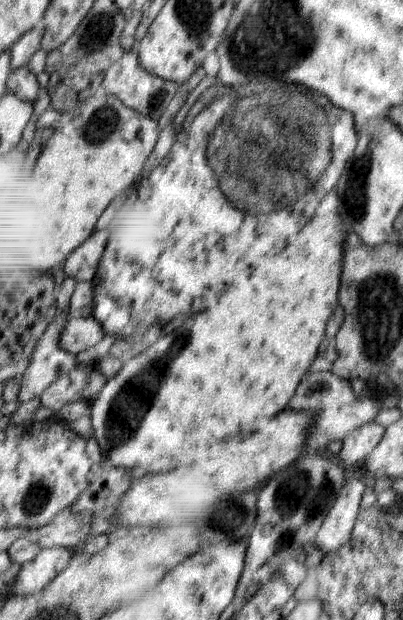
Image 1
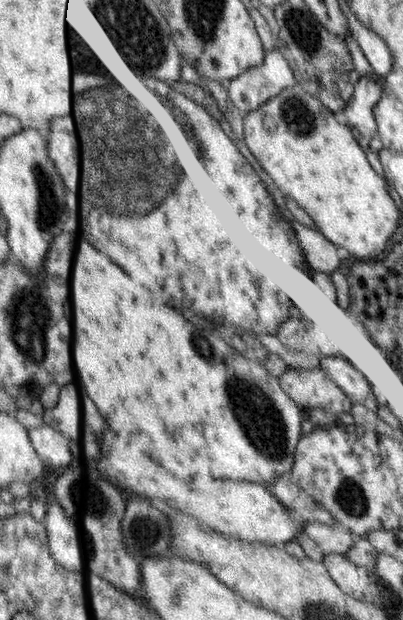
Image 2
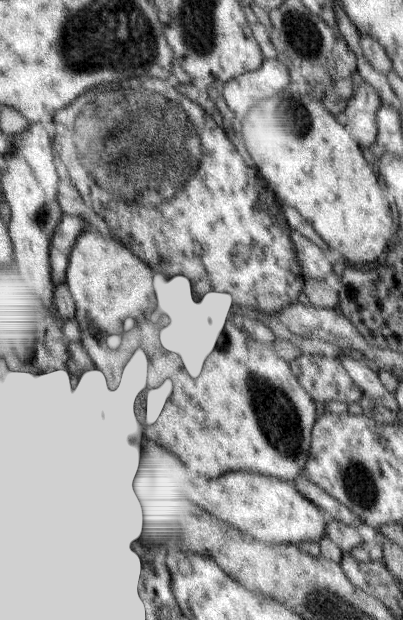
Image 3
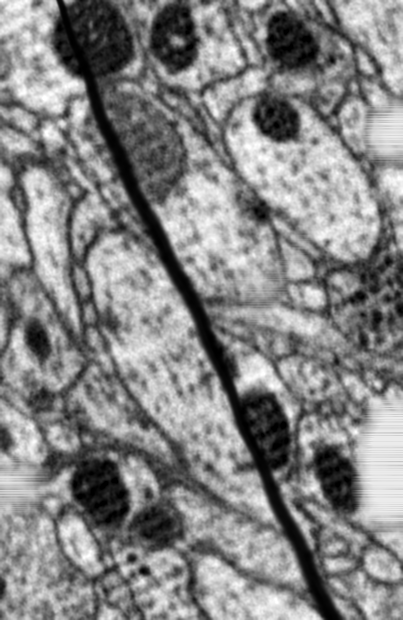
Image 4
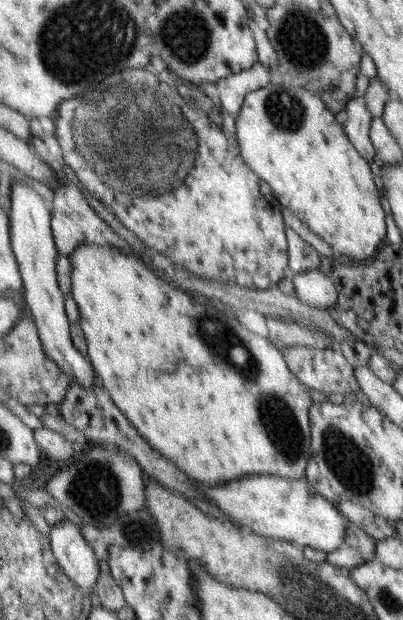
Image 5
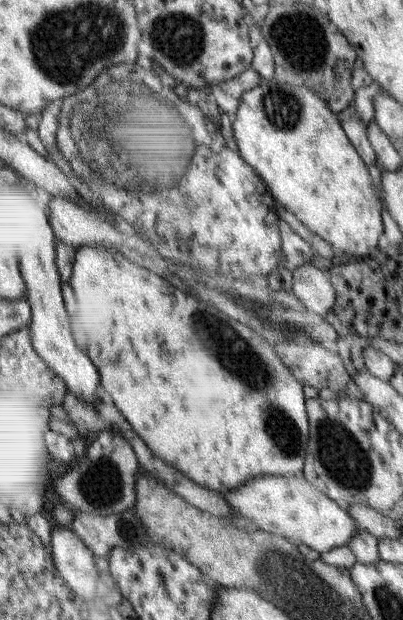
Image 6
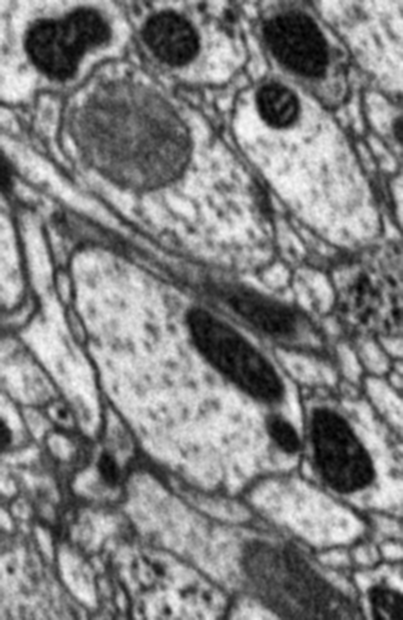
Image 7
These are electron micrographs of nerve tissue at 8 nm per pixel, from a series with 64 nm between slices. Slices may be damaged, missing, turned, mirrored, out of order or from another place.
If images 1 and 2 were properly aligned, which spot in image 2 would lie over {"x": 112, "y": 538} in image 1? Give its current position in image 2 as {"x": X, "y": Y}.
{"x": 278, "y": 543}

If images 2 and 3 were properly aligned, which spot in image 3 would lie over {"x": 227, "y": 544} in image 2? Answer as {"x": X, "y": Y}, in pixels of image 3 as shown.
{"x": 240, "y": 539}

